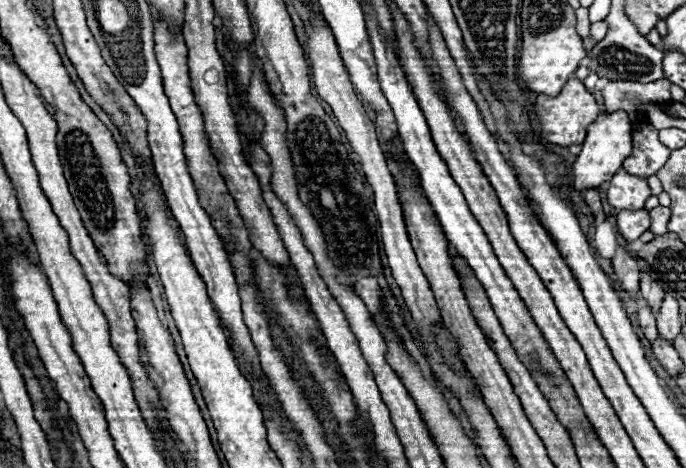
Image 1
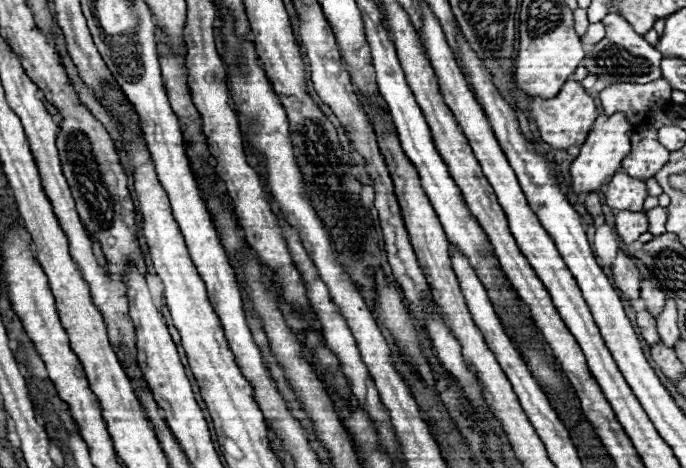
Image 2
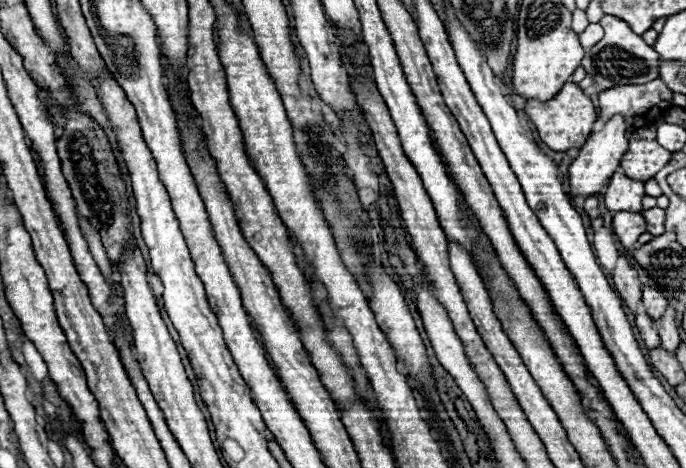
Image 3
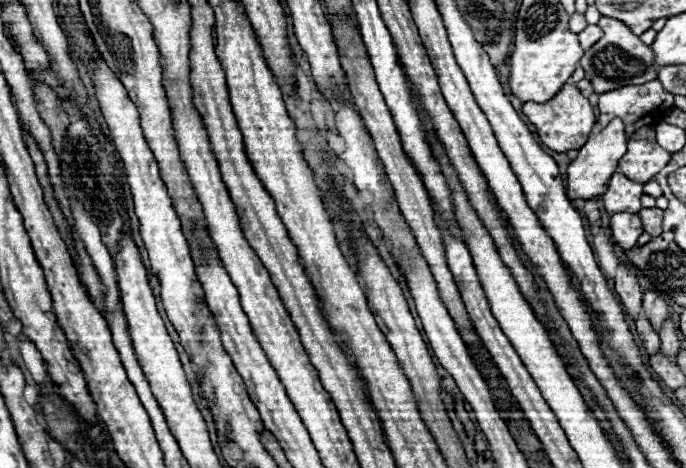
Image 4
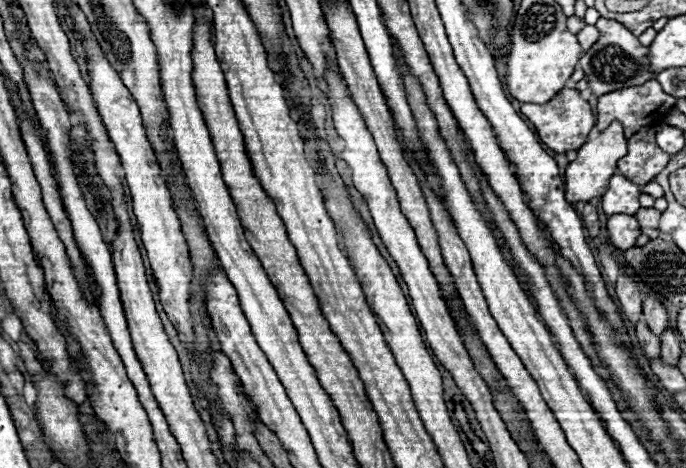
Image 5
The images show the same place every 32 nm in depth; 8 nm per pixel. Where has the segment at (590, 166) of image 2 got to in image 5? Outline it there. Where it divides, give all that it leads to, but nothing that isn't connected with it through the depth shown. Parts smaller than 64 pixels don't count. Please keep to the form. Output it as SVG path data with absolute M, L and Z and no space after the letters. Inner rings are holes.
M612 122L598 138L588 140L580 150L578 158L568 164L566 168L566 200L570 206L576 202L590 202L608 190L608 182L616 172L616 162L626 154L626 138L622 132L620 122Z

